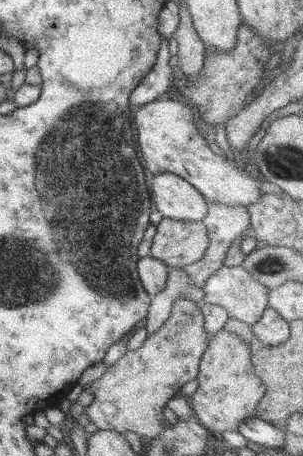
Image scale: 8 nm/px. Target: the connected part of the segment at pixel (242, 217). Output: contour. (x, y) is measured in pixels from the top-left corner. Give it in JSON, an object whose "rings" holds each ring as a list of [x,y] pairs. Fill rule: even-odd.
{"rings":[[[206,199],[206,204],[208,212],[202,222],[209,238],[208,248],[199,261],[181,267],[199,289],[223,266],[231,242],[250,228],[250,215],[245,205],[223,205],[214,199]]]}

